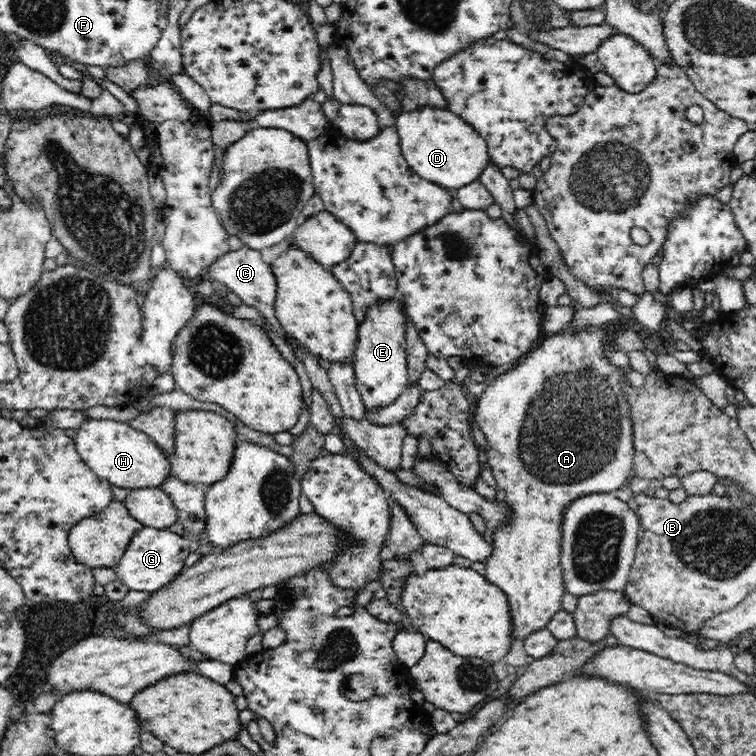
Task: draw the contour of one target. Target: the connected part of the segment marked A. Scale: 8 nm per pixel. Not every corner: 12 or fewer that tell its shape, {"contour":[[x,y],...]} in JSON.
{"contour":[[619,323],[559,330],[473,417],[506,492],[485,578],[514,639],[565,591],[561,524],[634,466]]}

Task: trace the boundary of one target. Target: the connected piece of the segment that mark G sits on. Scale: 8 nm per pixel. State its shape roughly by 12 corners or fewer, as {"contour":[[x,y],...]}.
{"contour":[[142,527],[130,539],[117,580],[154,593],[180,575],[192,542]]}

